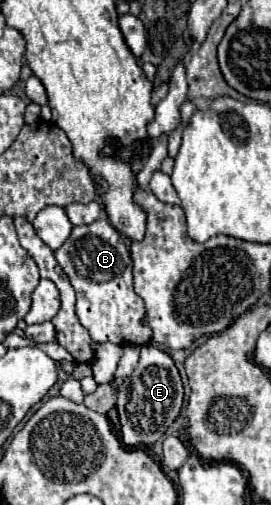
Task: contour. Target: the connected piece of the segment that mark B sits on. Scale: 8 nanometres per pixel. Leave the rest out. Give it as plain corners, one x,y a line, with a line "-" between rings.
105,213
91,225
77,225
73,227
69,239
55,251
57,263
67,273
75,293
77,293
77,319
81,325
89,331
91,339
95,343
135,343
135,345
147,345
151,341
151,327
145,325
145,305
141,303
141,297
133,291
133,259
129,255
129,243
123,239
107,221

